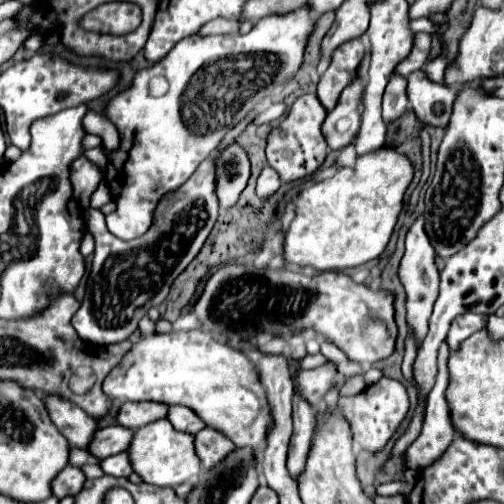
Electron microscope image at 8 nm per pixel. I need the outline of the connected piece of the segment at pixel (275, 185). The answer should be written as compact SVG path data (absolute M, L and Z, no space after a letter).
M266 165L258 177L258 185L256 185L256 195L260 199L268 199L272 197L276 191L280 189L280 179L278 173L272 173L272 169Z

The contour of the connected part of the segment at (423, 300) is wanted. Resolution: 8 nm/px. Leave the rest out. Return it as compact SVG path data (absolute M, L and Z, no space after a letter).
M416 221L408 235L406 235L406 253L402 257L402 263L400 263L400 281L408 293L408 301L406 301L406 309L408 309L408 325L410 329L414 331L414 337L416 337L416 347L420 349L420 341L424 341L426 333L428 333L428 319L432 315L432 307L434 307L434 301L438 297L438 281L440 281L440 275L438 275L438 269L436 269L436 263L434 263L434 249L424 233L424 227L422 227L422 221Z

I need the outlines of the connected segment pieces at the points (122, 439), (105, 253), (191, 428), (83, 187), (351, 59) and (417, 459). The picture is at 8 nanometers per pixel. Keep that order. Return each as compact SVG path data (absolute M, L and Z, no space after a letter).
M110 425L96 431L88 451L98 459L104 459L120 451L128 451L128 441L132 441L132 429L124 429L122 425Z
M216 151L200 163L196 173L192 173L180 189L174 189L164 201L160 201L152 227L138 239L120 241L112 237L104 225L104 215L98 209L86 211L84 221L88 233L94 235L96 251L84 301L72 317L72 325L84 341L110 345L128 339L138 329L138 321L148 315L148 309L162 305L172 281L198 255L218 217L218 201L214 195L214 155Z
M182 405L170 407L168 421L174 425L174 429L186 433L198 433L200 429L206 429L206 423L190 407L182 407Z
M84 155L72 163L70 181L74 187L74 197L84 209L90 207L90 197L96 191L96 187L102 183L102 179L104 179L104 173L100 171L100 167L90 159L86 159Z
M362 39L348 41L348 45L340 45L340 49L334 51L330 67L320 77L320 83L318 83L318 99L328 111L336 105L342 89L354 79L354 73L362 57L364 57Z
M446 343L440 345L438 349L438 375L436 375L436 385L432 389L432 393L428 395L428 407L426 407L426 421L422 427L422 433L418 435L418 439L412 443L412 447L408 447L408 467L410 469L424 469L428 465L432 465L432 461L438 461L438 457L444 453L444 449L448 449L448 445L452 443L456 431L452 425L452 417L448 413L448 403L446 403L446 387L448 387L448 357L450 357L450 349Z

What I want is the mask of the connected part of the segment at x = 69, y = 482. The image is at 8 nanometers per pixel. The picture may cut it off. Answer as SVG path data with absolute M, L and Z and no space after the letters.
M68 465L52 481L52 493L56 493L60 499L66 495L76 495L84 487L84 481L86 481L86 475L82 473L82 469Z

